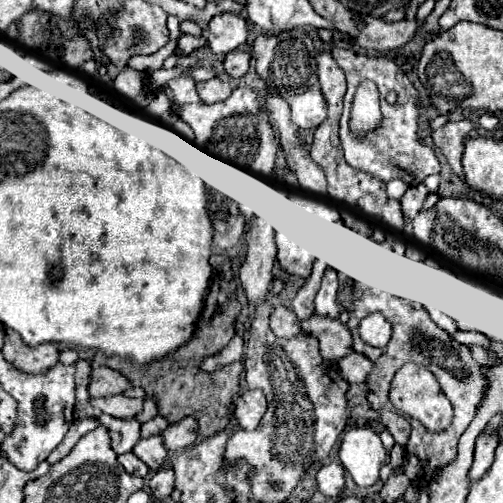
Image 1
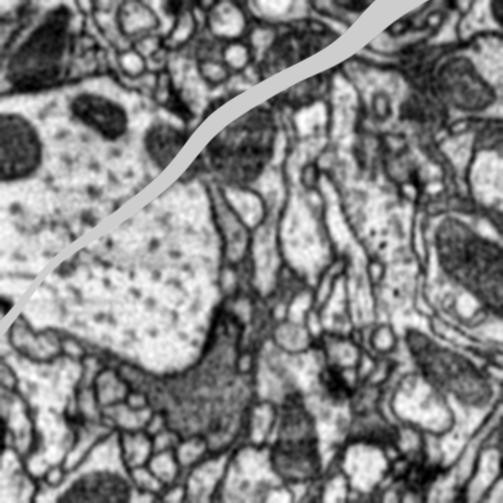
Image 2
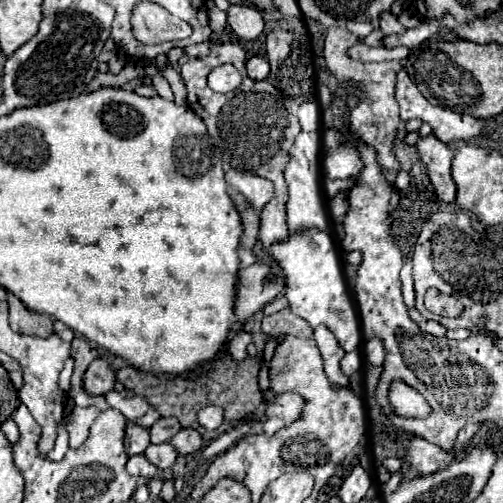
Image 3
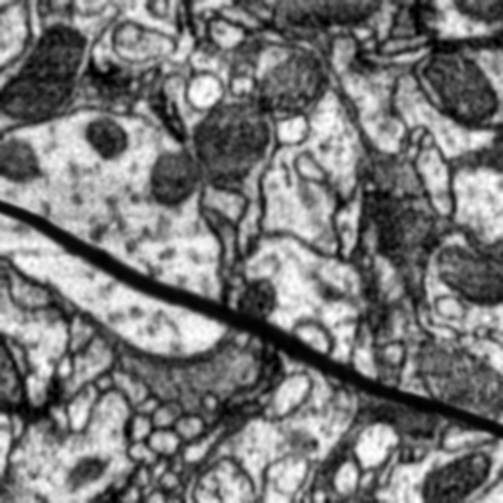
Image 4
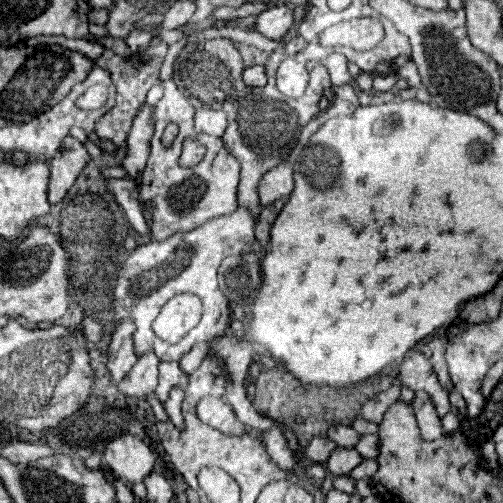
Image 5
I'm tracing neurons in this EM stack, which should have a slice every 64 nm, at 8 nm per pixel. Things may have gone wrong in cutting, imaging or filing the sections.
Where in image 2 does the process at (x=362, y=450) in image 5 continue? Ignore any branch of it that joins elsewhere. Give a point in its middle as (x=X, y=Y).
(x=138, y=449)

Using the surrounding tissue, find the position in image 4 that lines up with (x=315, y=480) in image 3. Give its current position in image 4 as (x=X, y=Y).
(x=306, y=469)

